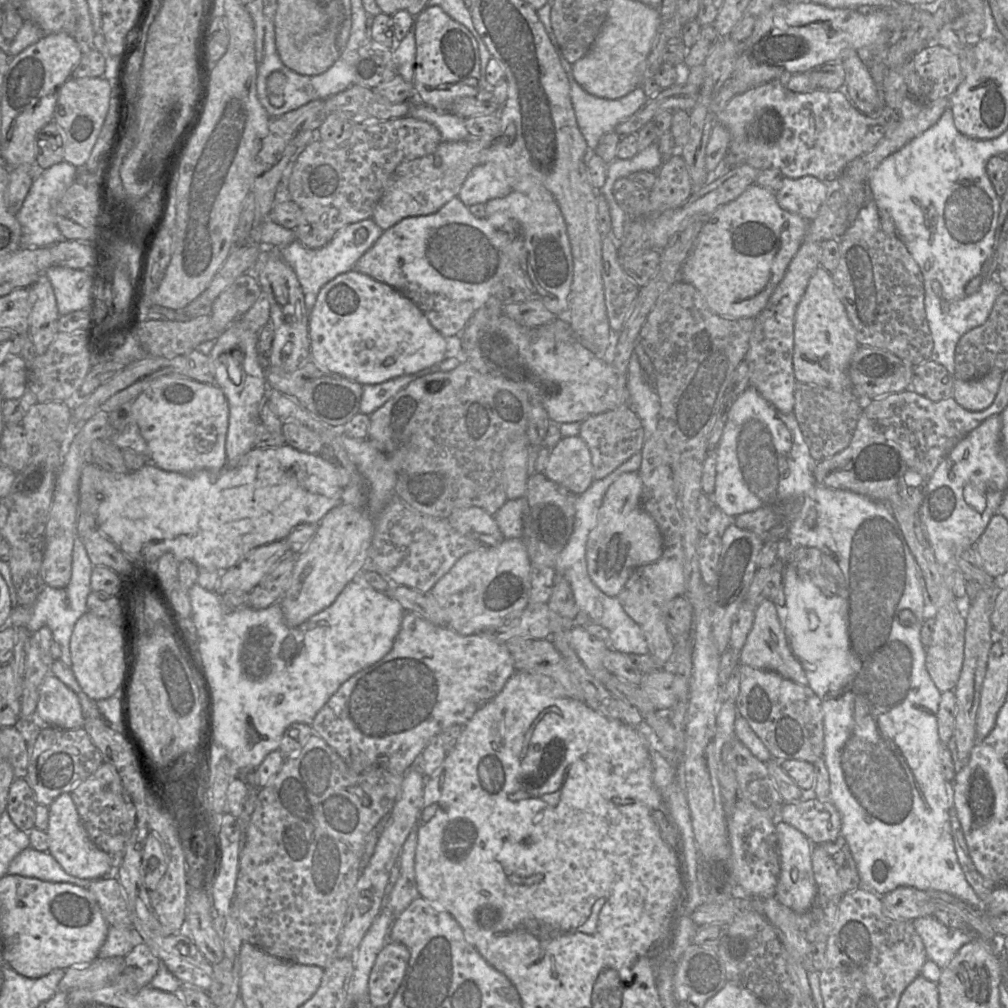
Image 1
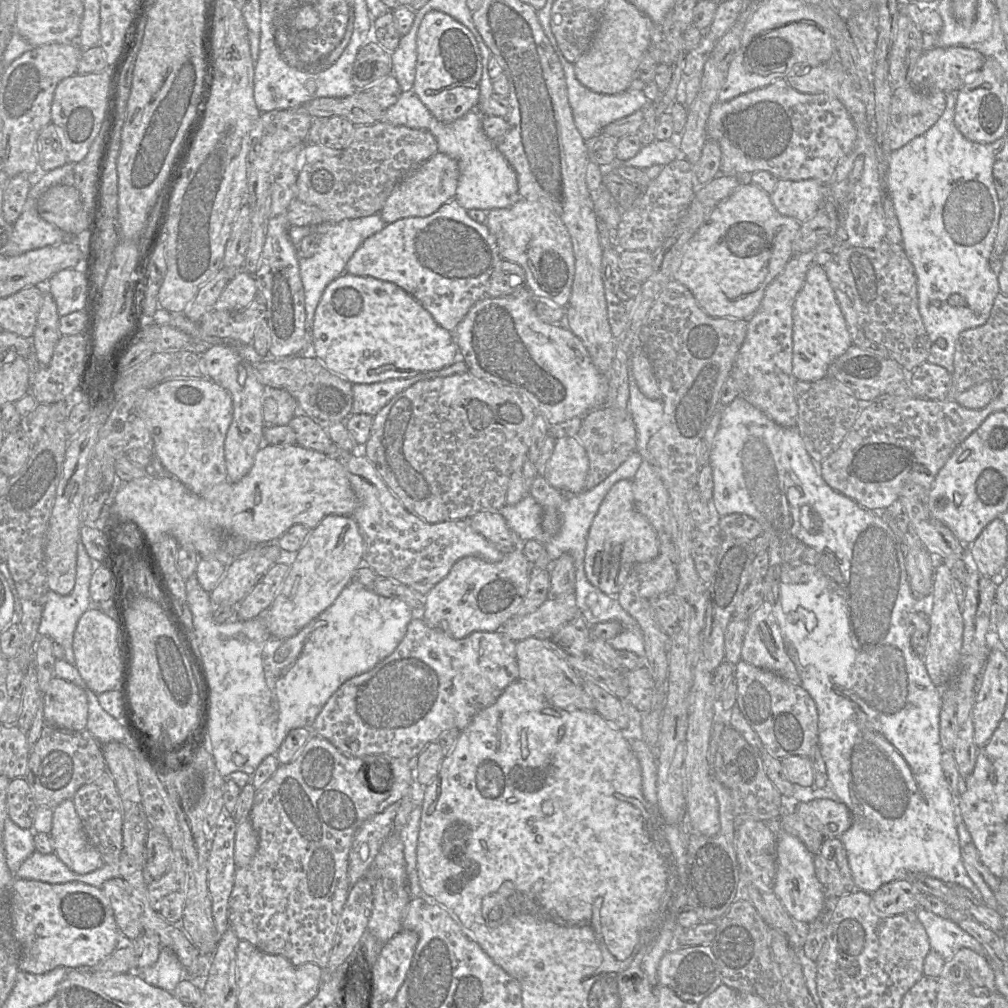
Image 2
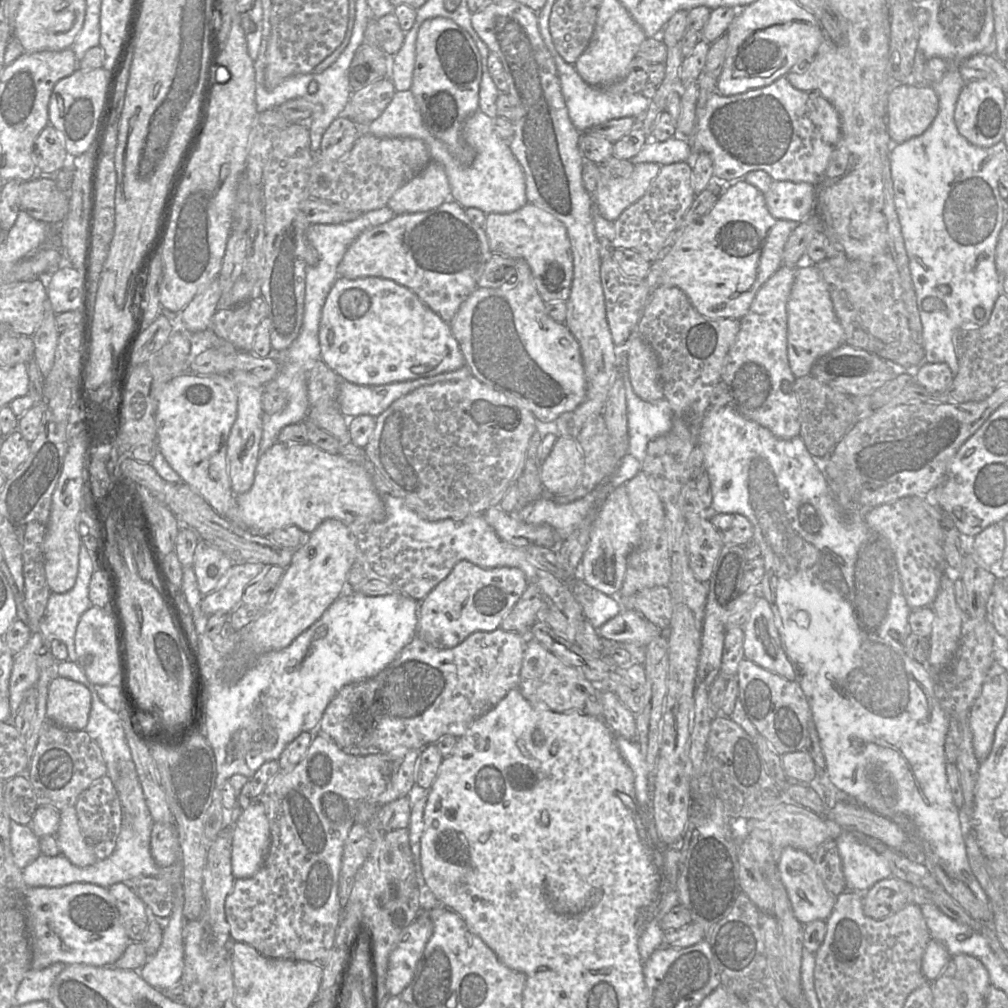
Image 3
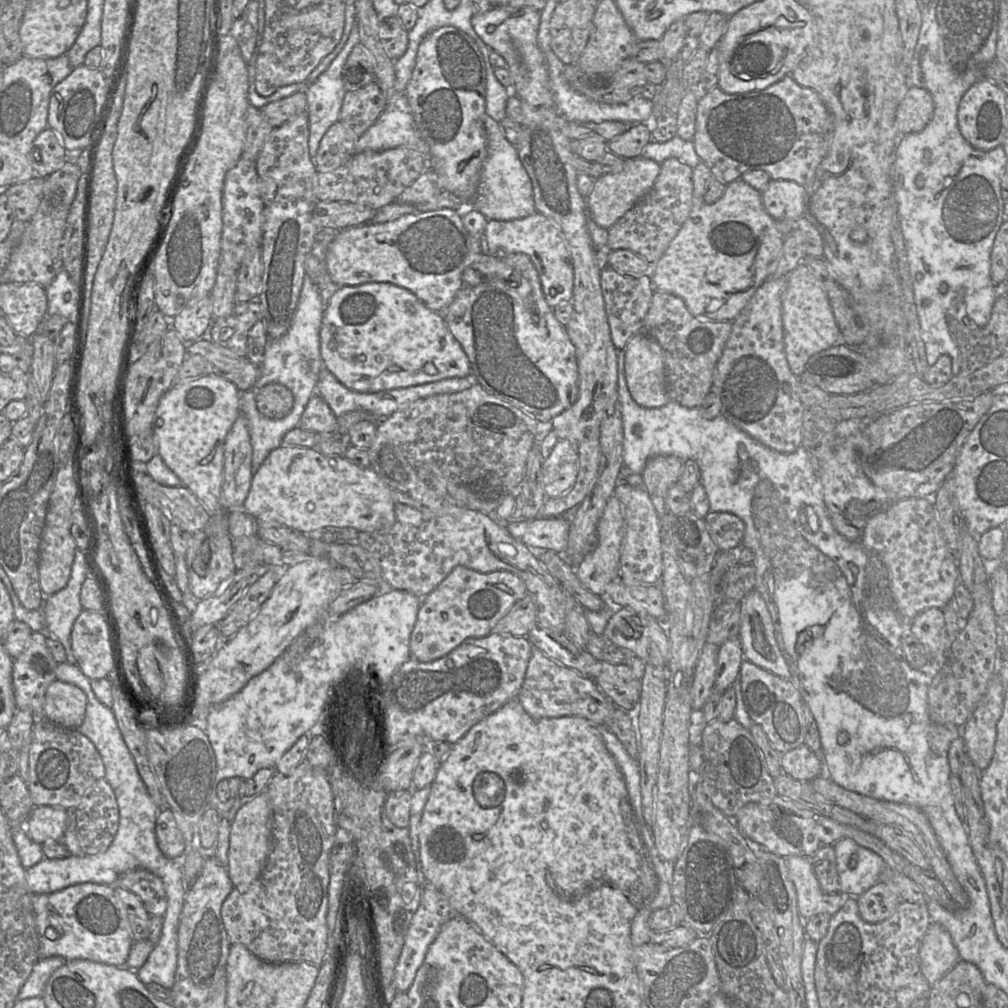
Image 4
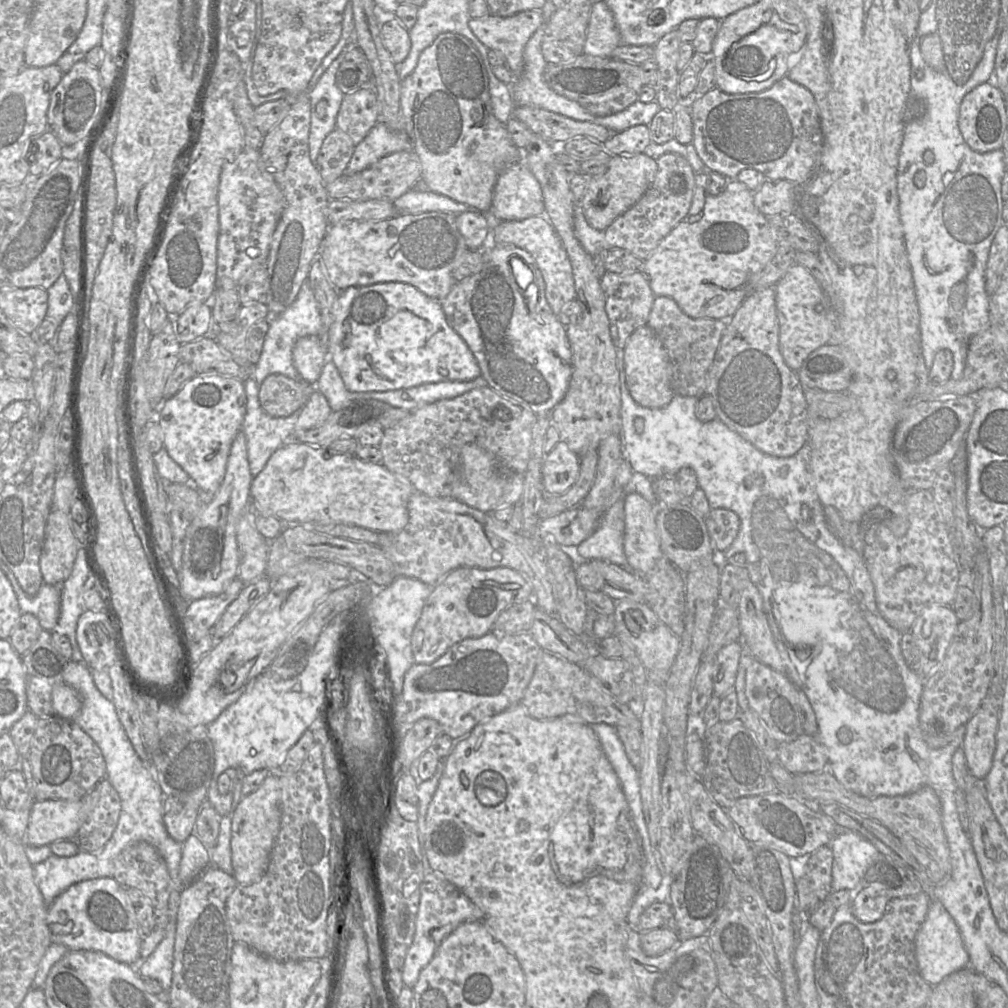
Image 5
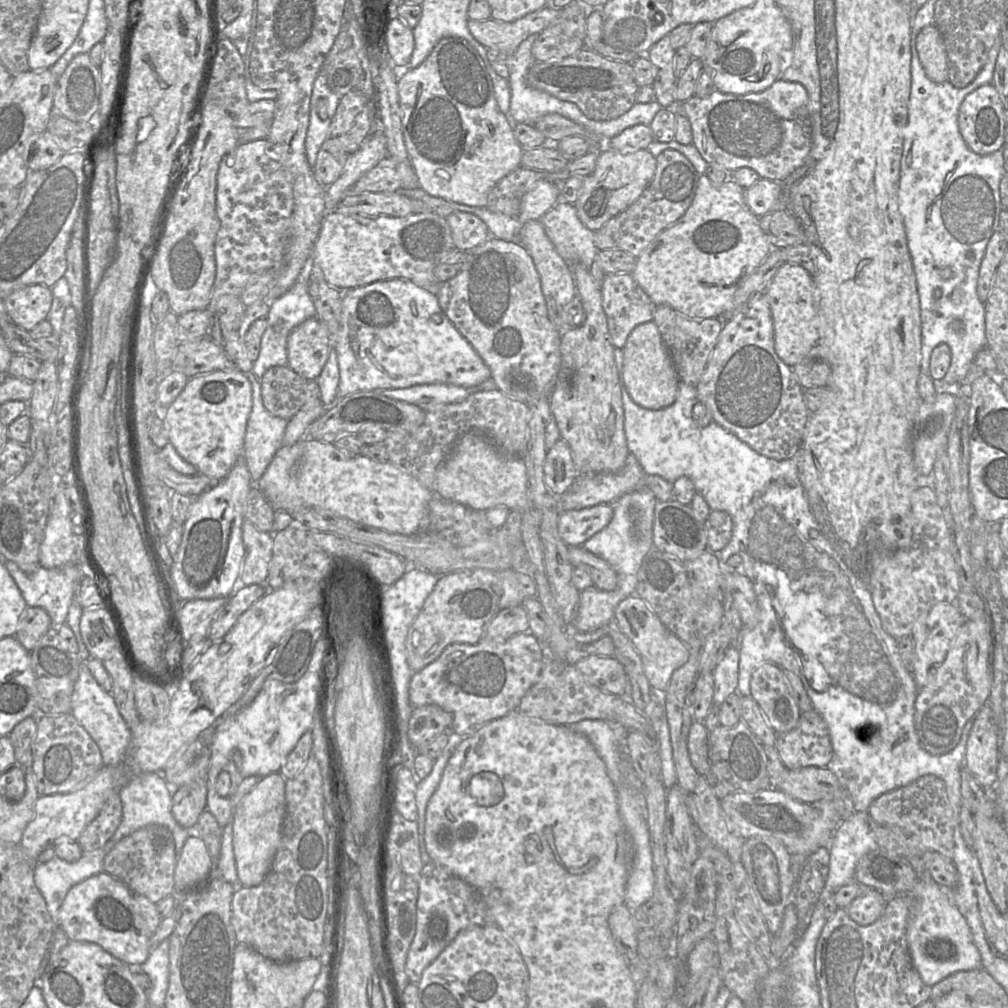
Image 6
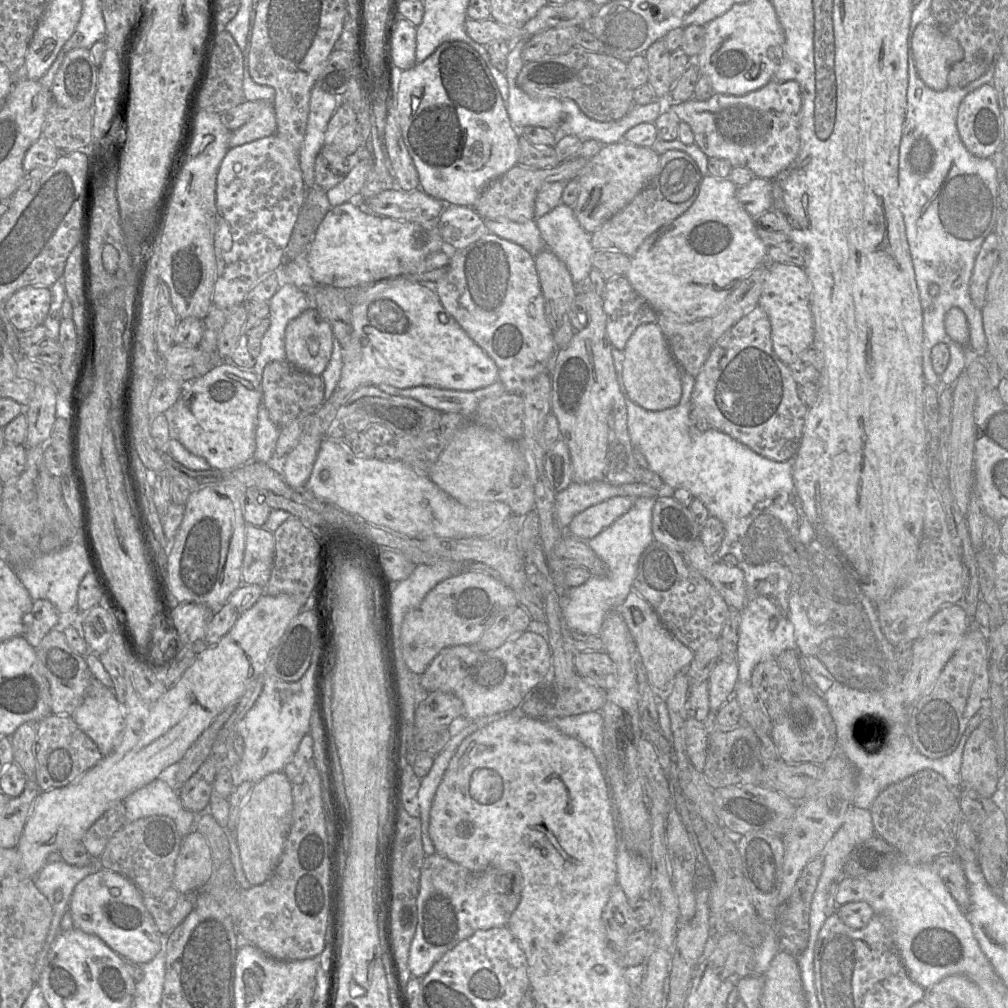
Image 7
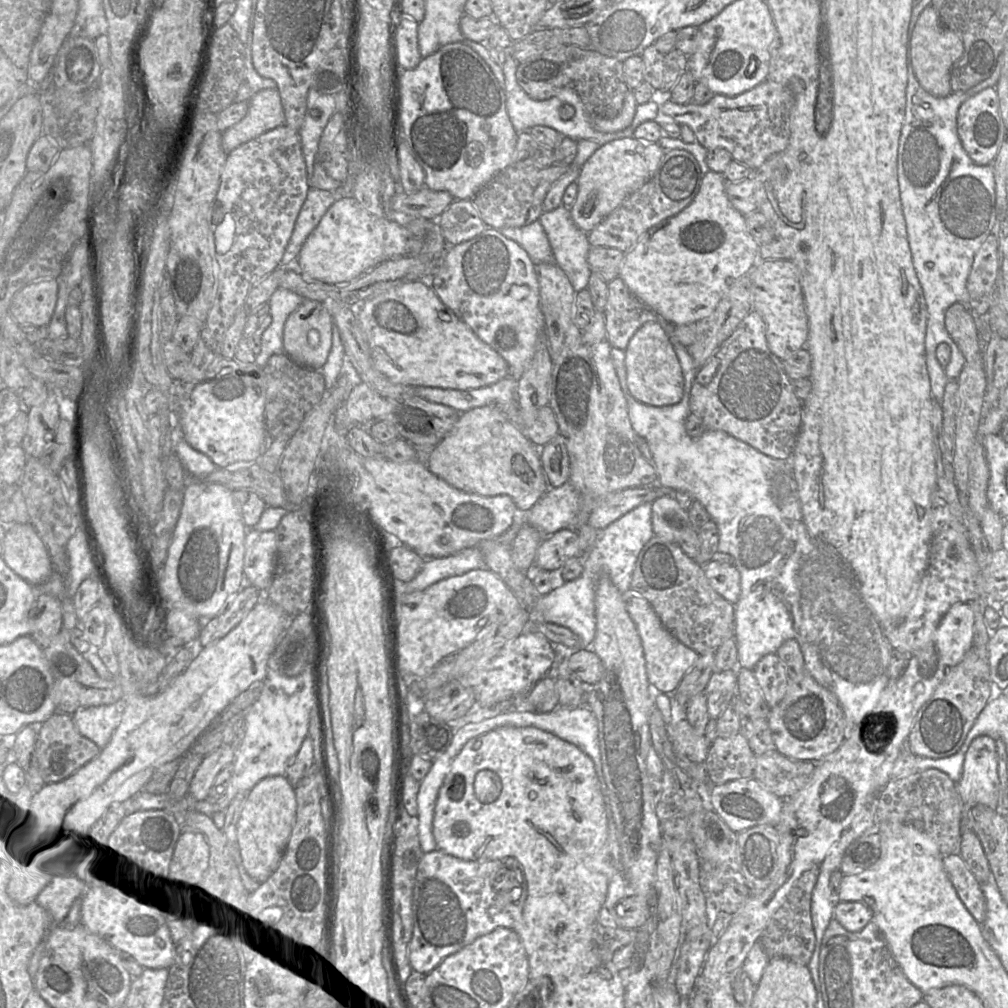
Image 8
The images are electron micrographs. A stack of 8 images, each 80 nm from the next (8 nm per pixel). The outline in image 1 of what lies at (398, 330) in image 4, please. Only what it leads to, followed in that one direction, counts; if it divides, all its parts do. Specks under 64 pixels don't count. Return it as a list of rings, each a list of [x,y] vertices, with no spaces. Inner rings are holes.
[[[355,270],[338,275],[320,289],[314,307],[309,314],[308,333],[310,340],[311,358],[313,358],[318,364],[325,367],[330,372],[339,374],[361,385],[379,384],[389,379],[397,378],[403,375],[415,374],[420,370],[436,365],[446,359],[446,338],[431,325],[424,313],[411,299],[392,286],[383,282],[379,282],[368,275],[362,274]]]

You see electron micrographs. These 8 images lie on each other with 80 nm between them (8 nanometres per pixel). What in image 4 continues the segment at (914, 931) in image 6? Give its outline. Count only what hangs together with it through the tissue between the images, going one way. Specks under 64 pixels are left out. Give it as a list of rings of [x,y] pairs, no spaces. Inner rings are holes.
[[[930,922],[919,949],[920,970],[932,986],[960,960],[949,932],[939,923]]]

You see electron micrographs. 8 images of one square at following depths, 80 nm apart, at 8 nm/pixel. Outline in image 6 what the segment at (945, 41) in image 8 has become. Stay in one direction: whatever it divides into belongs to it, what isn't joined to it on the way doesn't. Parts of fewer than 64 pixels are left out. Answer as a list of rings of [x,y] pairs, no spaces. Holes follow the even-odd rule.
[[[935,24],[924,27],[917,35],[916,49],[927,77],[935,83],[949,80],[946,47]]]

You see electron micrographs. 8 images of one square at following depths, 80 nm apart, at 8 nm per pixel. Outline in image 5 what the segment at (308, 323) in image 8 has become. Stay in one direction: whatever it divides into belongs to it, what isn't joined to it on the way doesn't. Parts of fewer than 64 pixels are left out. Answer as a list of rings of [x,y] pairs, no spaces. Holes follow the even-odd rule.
[[[317,336],[299,338],[292,350],[293,364],[309,384],[316,384],[327,358],[328,351]]]

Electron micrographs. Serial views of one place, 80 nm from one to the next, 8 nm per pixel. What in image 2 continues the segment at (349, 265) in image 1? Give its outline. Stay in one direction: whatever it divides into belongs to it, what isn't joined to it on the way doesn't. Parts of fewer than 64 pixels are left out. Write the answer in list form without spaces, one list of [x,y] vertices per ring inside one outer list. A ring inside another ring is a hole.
[[[374,214],[356,219],[346,219],[337,223],[289,227],[288,235],[294,245],[298,245],[309,234],[317,236],[315,254],[309,258],[299,257],[298,260],[300,277],[304,288],[306,312],[307,347],[304,351],[311,351],[314,315],[325,288],[346,271],[348,261],[362,243],[370,236],[381,231],[385,225],[386,223],[382,220],[380,214]]]

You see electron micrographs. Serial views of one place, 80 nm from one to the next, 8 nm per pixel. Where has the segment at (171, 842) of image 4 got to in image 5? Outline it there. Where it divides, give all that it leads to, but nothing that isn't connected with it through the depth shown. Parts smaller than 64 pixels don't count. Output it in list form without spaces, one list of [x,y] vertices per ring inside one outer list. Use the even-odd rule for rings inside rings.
[[[164,797],[163,823],[168,835],[184,843],[192,834],[200,807],[189,807],[172,797]]]

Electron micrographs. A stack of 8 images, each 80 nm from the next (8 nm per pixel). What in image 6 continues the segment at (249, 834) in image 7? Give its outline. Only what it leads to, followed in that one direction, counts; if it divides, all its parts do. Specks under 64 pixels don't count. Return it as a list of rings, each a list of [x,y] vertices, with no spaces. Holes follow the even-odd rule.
[[[280,773],[261,778],[233,812],[233,852],[241,886],[258,886],[271,868],[279,848],[286,813],[285,783]]]

